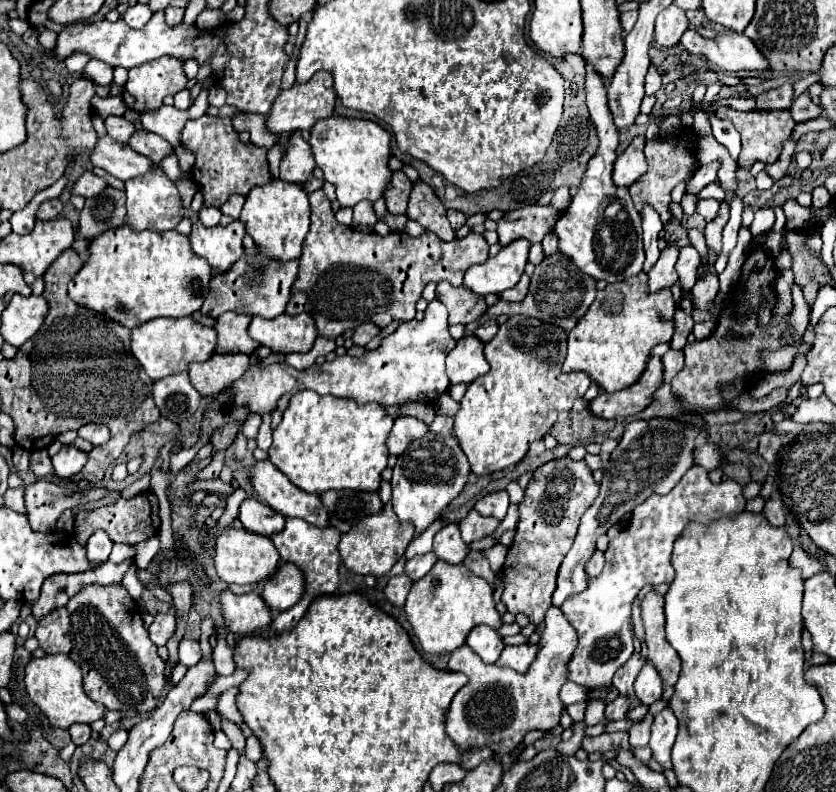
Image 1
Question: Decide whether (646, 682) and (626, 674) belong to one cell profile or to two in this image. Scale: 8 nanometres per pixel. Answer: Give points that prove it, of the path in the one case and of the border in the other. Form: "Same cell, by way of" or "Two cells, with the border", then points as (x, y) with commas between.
Two cells, with the border (639, 705), (639, 701), (637, 701), (634, 694), (633, 685), (640, 670), (647, 663)

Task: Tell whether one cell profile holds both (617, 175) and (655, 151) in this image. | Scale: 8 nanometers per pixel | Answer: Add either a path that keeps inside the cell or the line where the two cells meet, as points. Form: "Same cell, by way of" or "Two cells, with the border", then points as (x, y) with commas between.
Two cells, with the border (629, 189), (629, 187), (632, 186), (632, 184), (639, 182), (647, 174), (648, 165), (643, 151), (645, 143), (647, 141)

